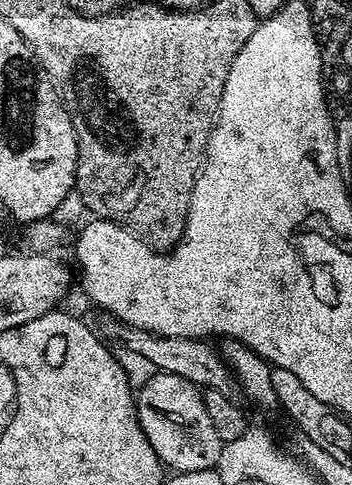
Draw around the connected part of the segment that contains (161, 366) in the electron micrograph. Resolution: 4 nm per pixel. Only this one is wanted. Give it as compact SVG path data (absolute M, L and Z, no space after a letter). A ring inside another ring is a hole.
M108 318L101 335L104 340L120 347L133 349L133 353L141 353L148 361L153 361L156 372L164 371L173 373L177 377L185 377L195 387L220 391L229 396L234 396L237 384L232 376L222 354L211 349L211 343L202 339L181 339L179 337L165 337L164 335L151 335L148 331L142 331L136 327L128 327L127 324L117 319Z

